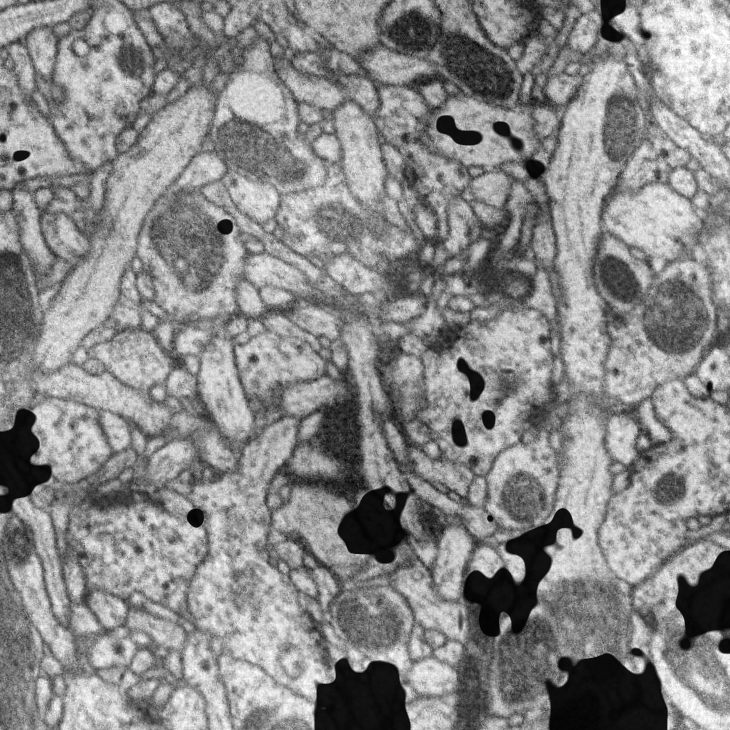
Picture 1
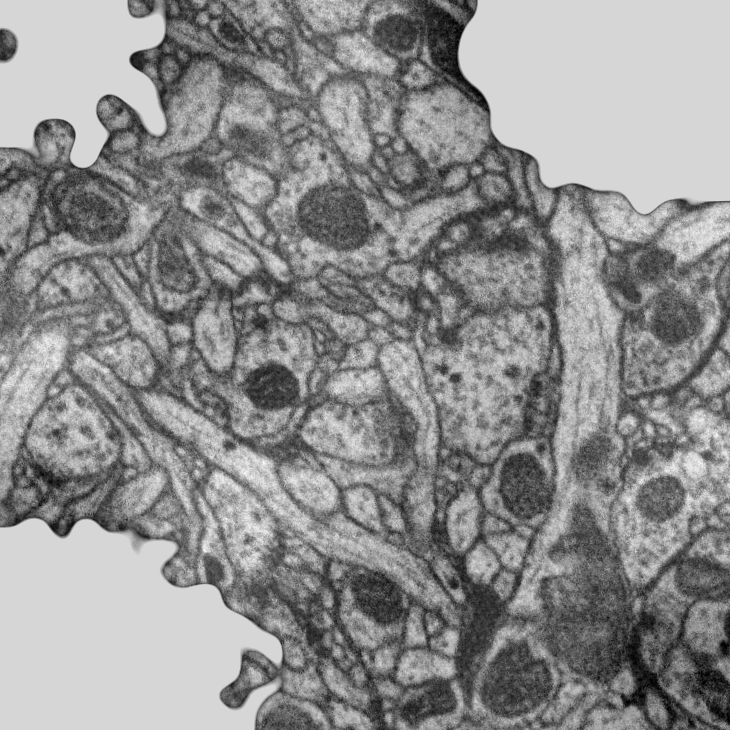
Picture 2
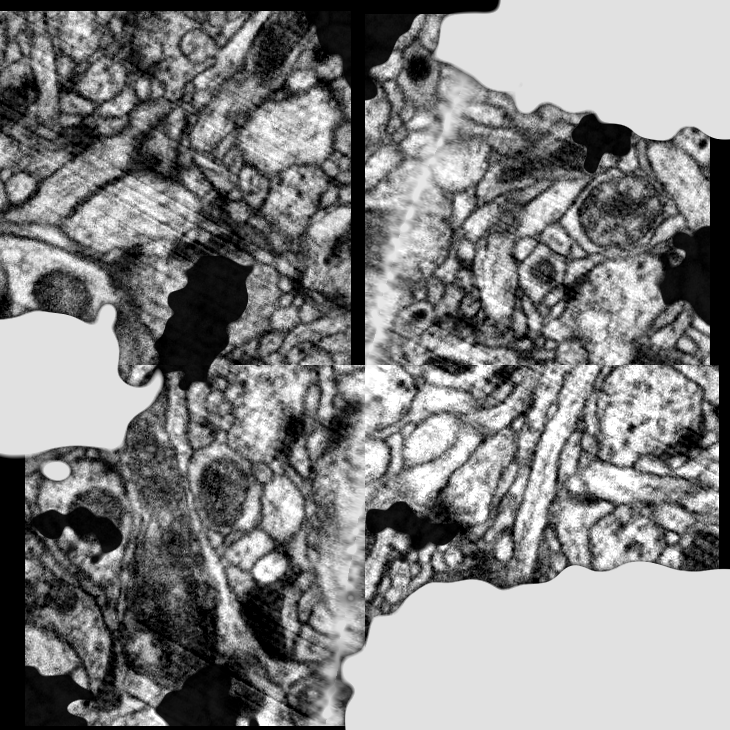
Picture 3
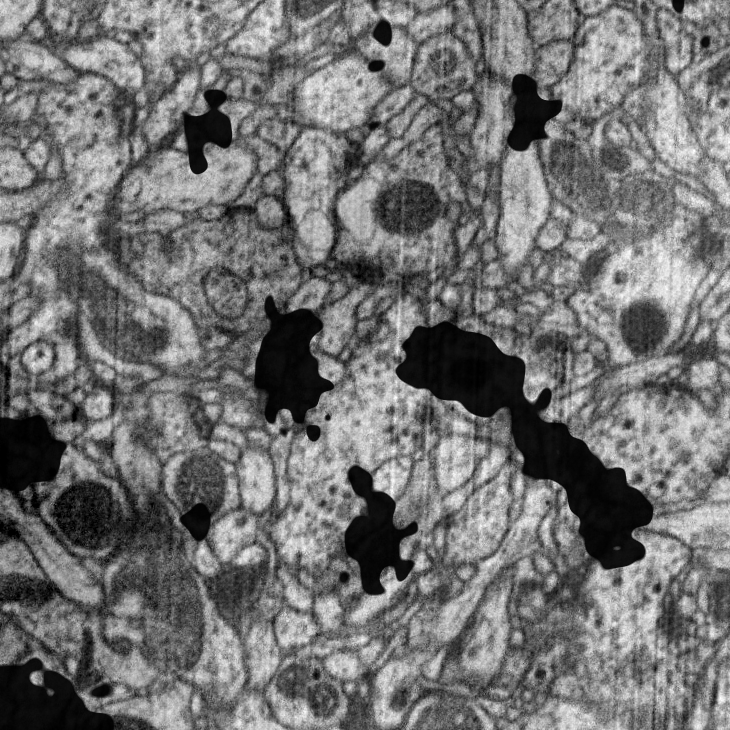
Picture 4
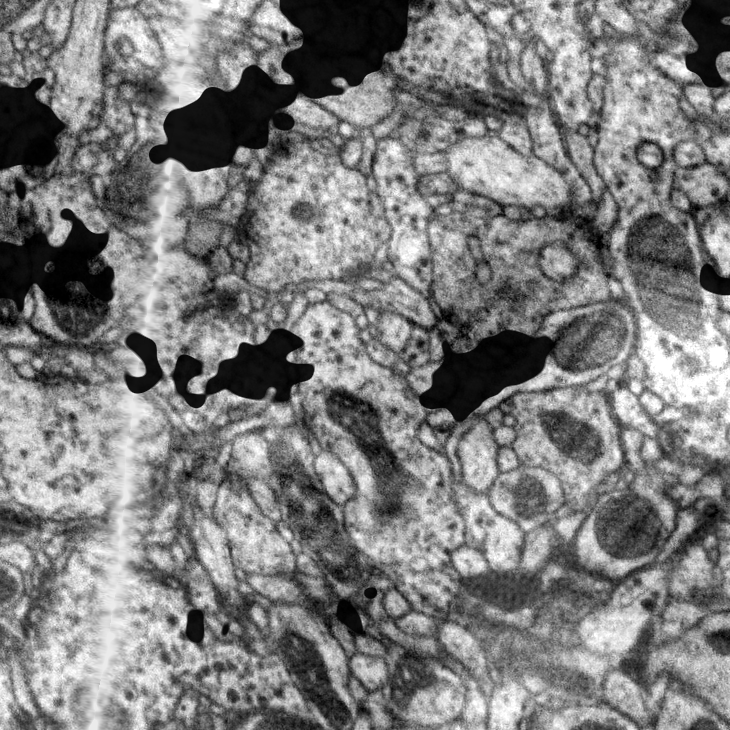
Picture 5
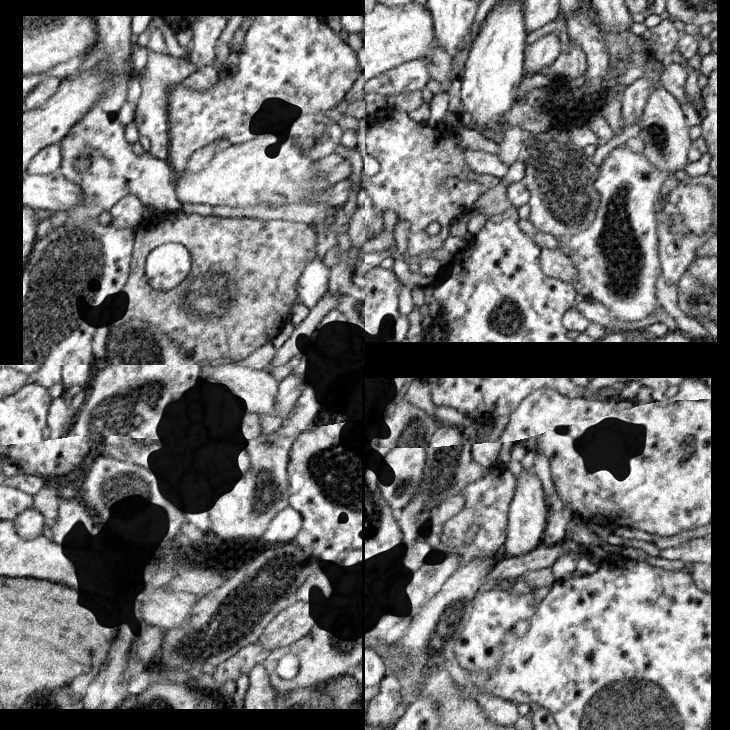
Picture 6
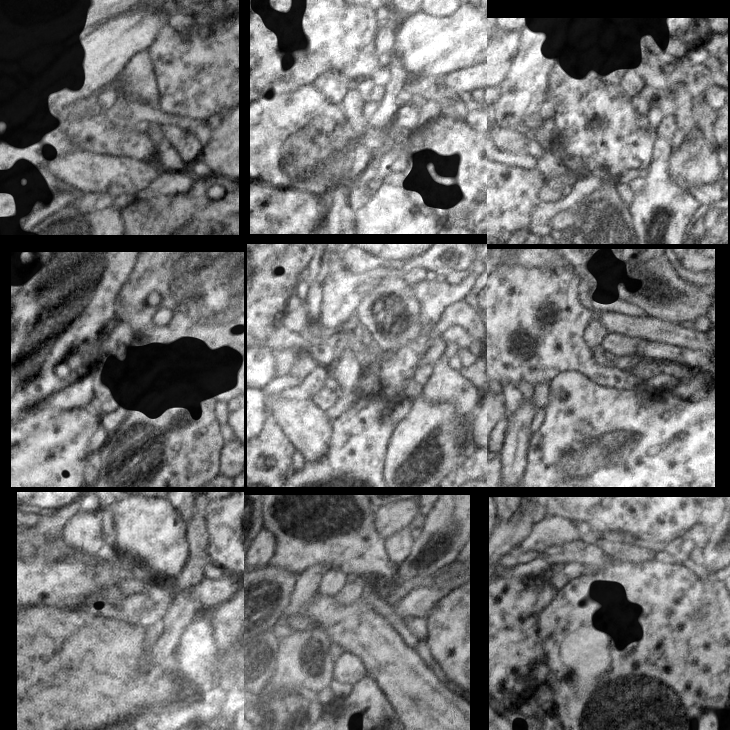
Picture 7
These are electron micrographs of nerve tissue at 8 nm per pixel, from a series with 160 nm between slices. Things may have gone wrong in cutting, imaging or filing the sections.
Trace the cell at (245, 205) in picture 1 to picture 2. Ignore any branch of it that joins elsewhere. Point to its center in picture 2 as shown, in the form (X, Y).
(251, 185)

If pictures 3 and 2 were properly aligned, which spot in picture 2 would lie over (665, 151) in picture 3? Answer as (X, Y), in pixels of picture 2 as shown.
(47, 150)

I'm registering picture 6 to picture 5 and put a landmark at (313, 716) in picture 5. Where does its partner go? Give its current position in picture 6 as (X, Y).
(417, 717)

